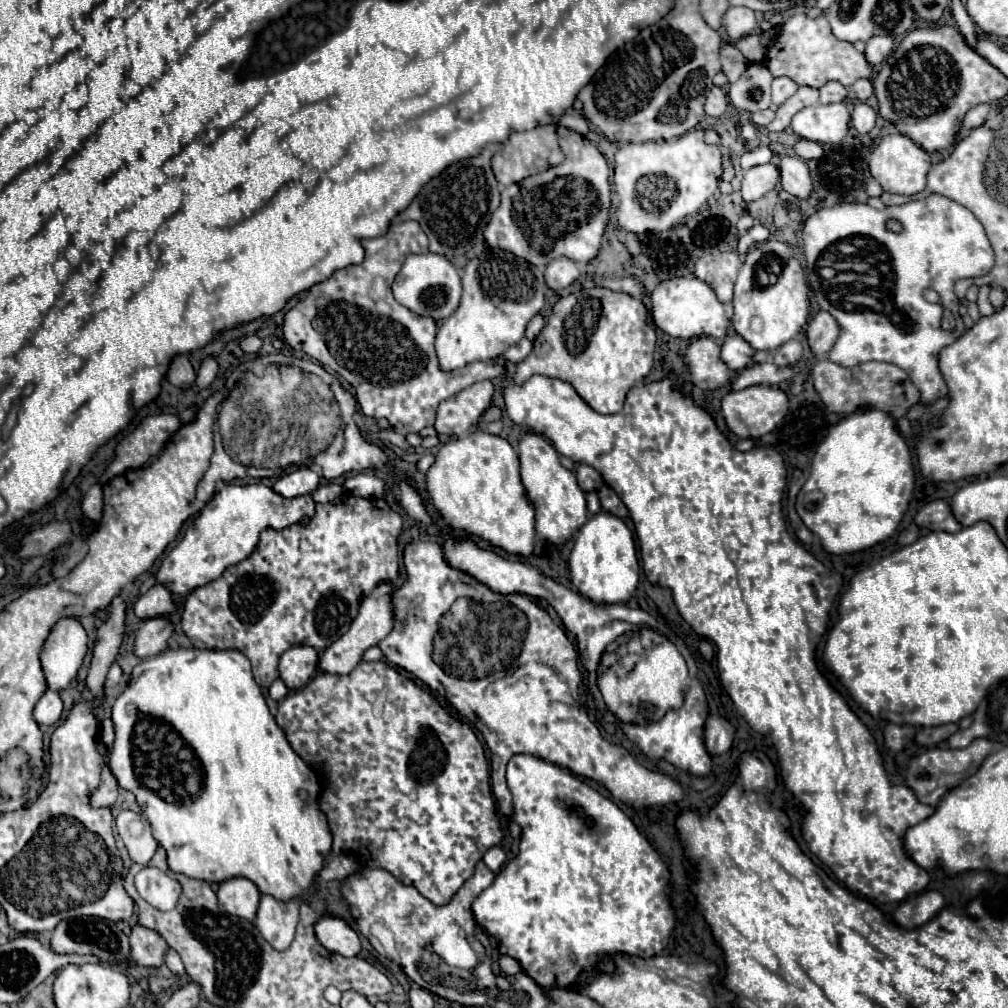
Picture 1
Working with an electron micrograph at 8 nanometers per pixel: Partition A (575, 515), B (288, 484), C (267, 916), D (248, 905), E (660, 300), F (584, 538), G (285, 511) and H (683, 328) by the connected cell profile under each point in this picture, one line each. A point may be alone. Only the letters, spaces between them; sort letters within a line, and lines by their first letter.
A
B
C
D
E H
F
G

